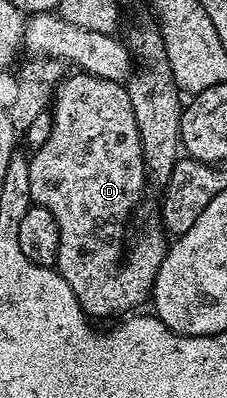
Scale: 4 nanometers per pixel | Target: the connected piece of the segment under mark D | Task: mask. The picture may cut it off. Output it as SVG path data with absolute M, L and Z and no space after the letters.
M76 71L65 76L60 82L60 86L56 89L54 100L50 105L52 115L52 130L50 131L50 139L46 139L46 143L42 143L42 147L35 150L31 154L28 162L28 170L30 171L30 195L33 202L42 207L46 207L46 211L50 211L50 215L54 215L54 223L58 223L58 255L56 256L56 264L54 266L56 272L62 275L62 279L66 279L66 283L72 289L72 294L78 299L81 309L89 318L96 317L116 317L131 314L139 307L143 301L149 300L152 286L156 283L158 275L158 267L162 267L162 259L168 254L170 245L166 240L165 234L148 233L145 237L140 237L136 241L136 246L128 253L128 262L125 265L116 265L120 261L120 248L124 245L124 224L128 221L128 216L132 213L132 208L140 201L140 196L146 190L146 178L144 175L144 156L142 155L142 147L140 146L140 136L138 135L138 123L134 123L134 107L130 107L130 95L127 88L121 82L107 81L101 77L92 77L89 73Z

